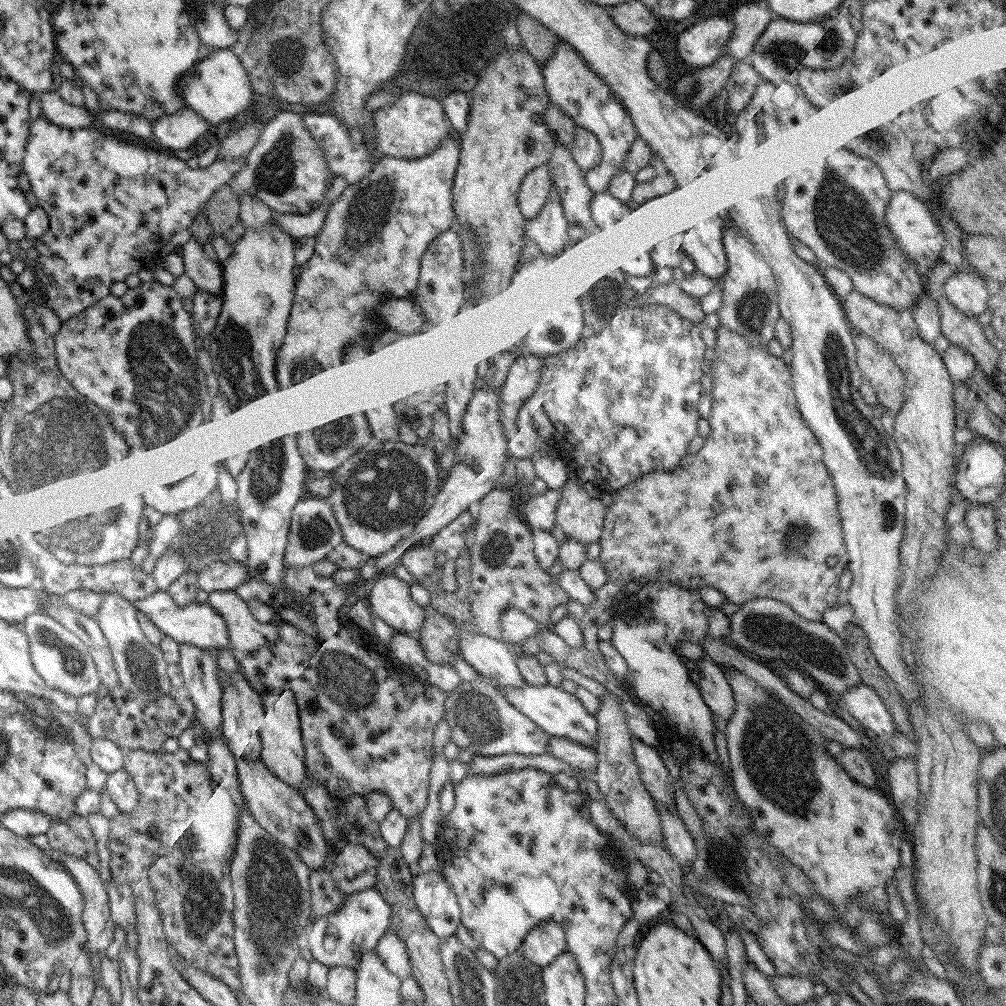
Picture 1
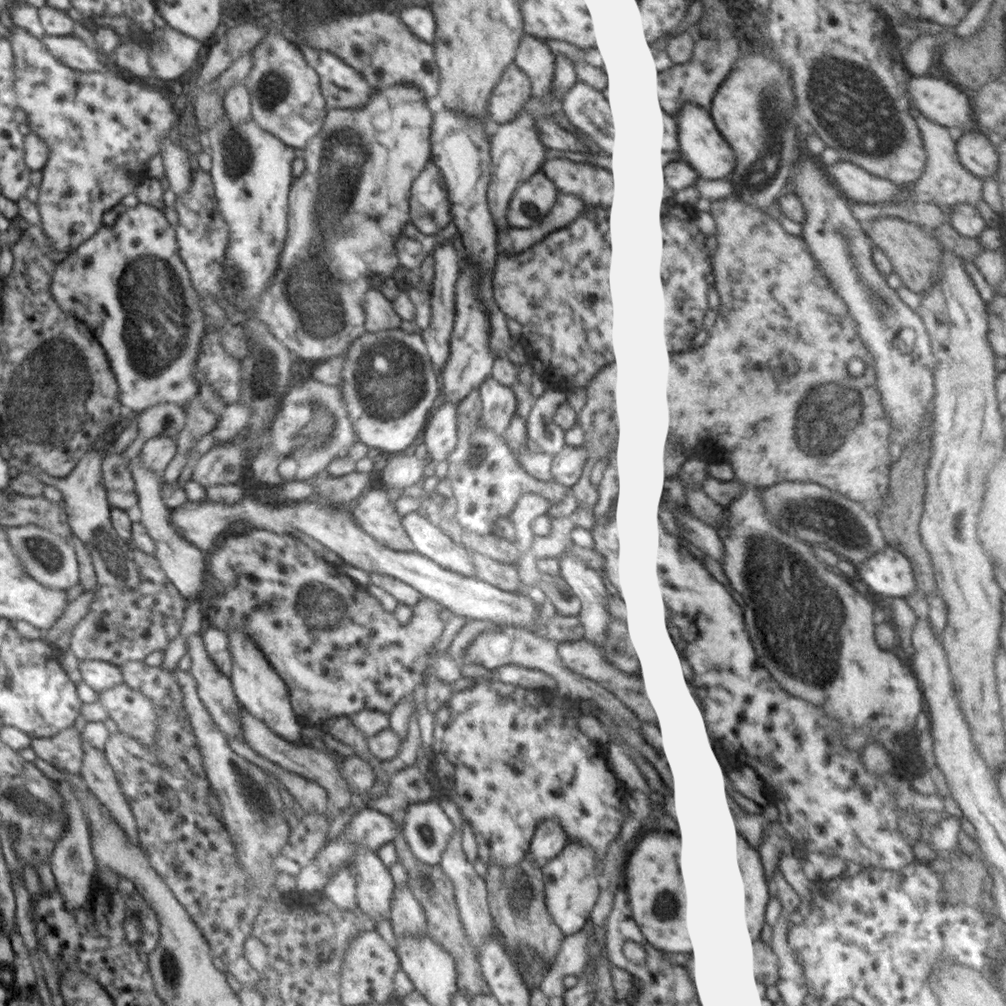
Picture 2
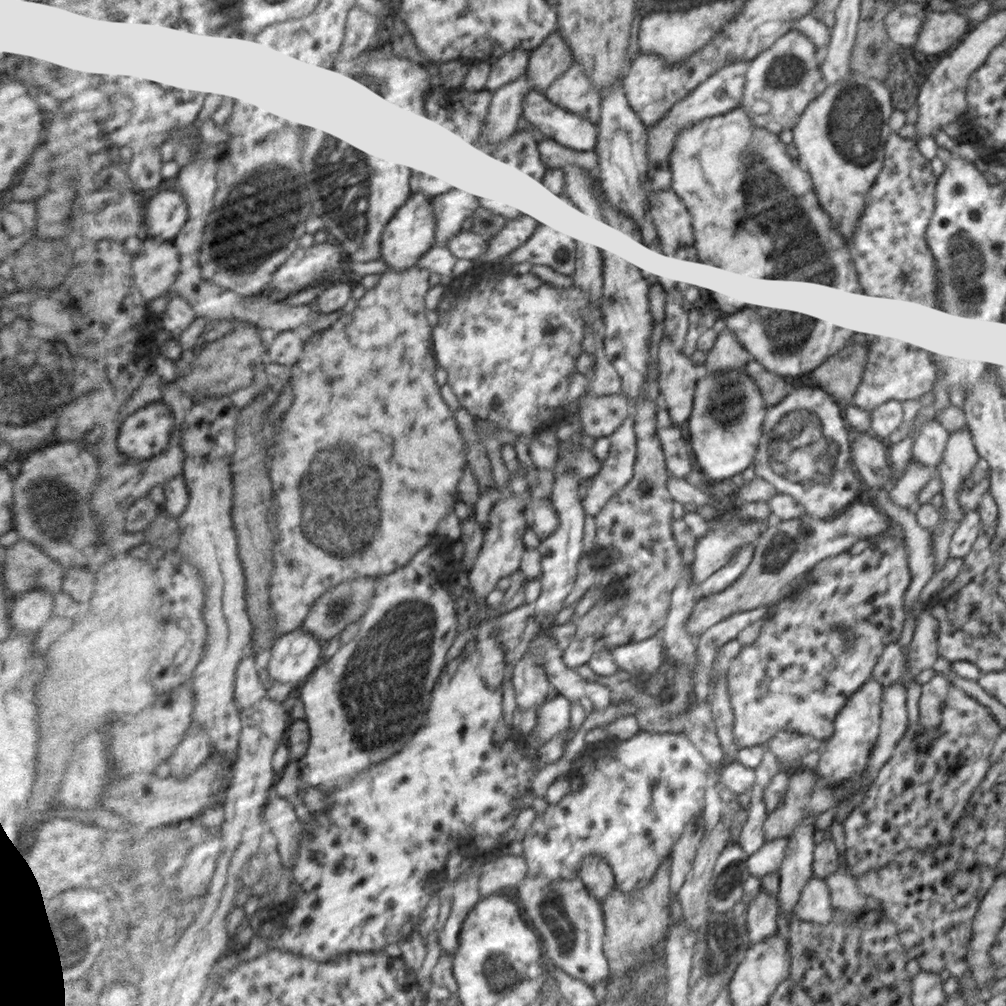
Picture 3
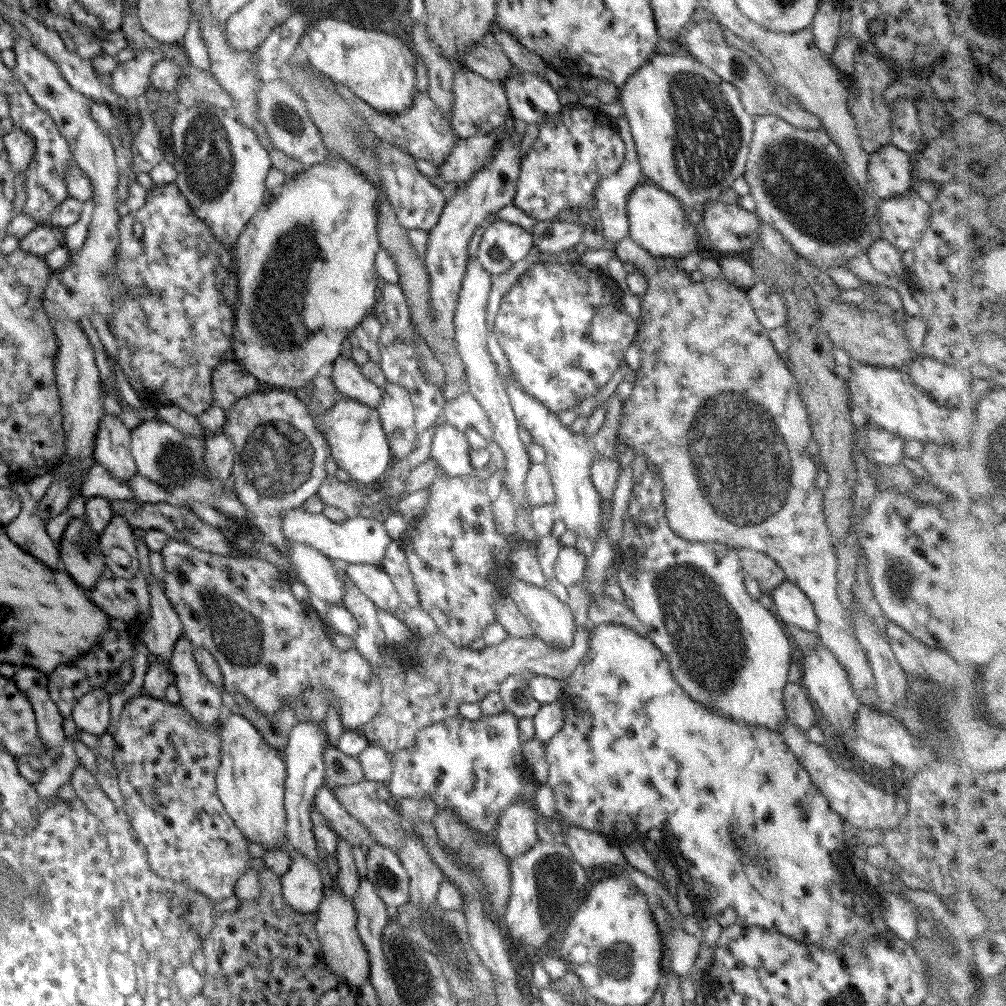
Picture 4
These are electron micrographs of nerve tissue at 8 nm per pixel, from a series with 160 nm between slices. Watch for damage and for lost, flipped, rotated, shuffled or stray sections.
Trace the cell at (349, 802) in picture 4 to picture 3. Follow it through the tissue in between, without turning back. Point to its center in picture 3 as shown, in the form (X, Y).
(693, 895)

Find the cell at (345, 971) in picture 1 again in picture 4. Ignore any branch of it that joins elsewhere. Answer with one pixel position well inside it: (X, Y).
(302, 886)

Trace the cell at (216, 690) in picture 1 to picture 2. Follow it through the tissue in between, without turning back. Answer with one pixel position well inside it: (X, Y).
(186, 565)

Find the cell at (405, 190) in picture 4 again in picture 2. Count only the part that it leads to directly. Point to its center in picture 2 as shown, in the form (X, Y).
(343, 87)

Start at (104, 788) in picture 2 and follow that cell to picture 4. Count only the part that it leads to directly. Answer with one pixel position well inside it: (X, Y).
(34, 684)

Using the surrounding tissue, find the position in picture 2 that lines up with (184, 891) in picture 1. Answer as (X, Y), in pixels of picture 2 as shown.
(169, 823)

